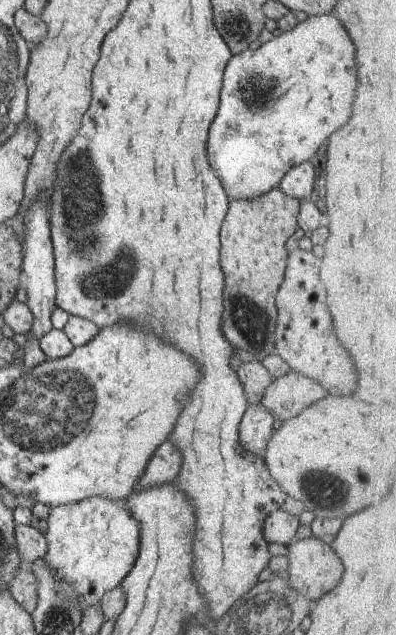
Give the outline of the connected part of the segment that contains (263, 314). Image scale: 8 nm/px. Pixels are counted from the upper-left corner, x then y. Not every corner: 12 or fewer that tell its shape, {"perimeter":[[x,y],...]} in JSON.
{"perimeter":[[300,200],[234,201],[222,225],[222,333],[276,353],[276,294]]}

